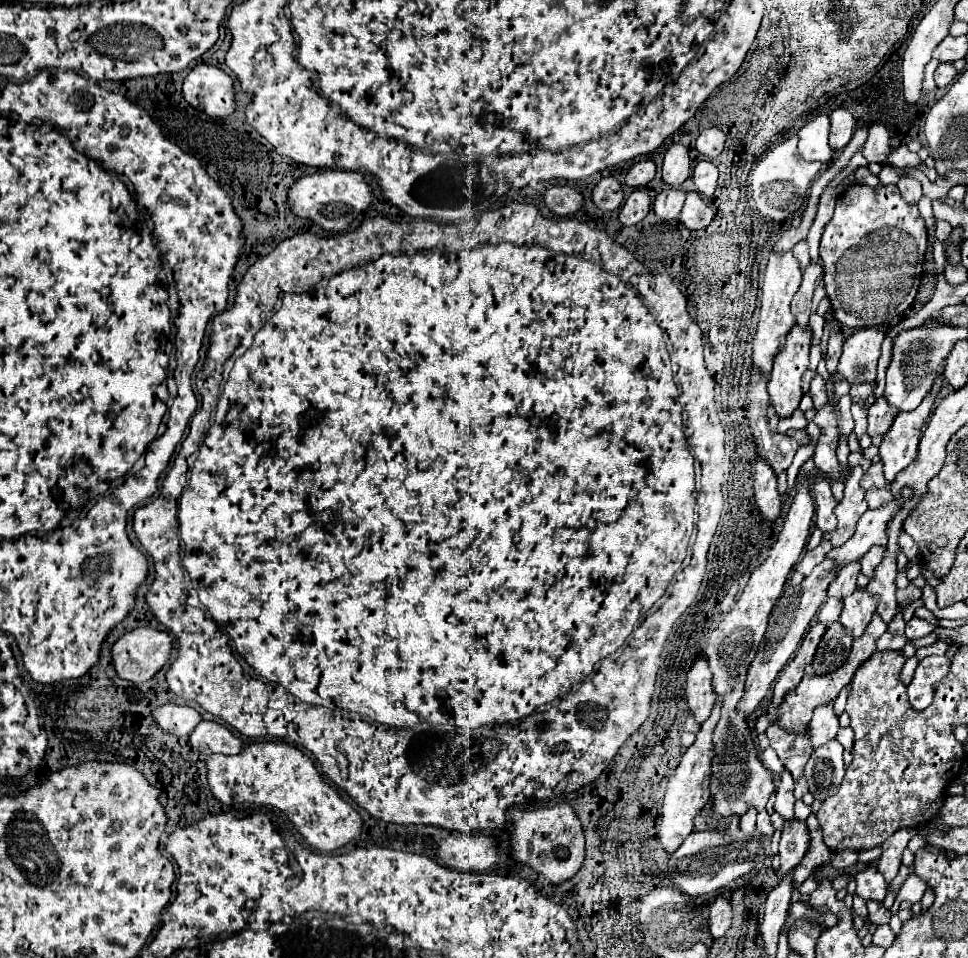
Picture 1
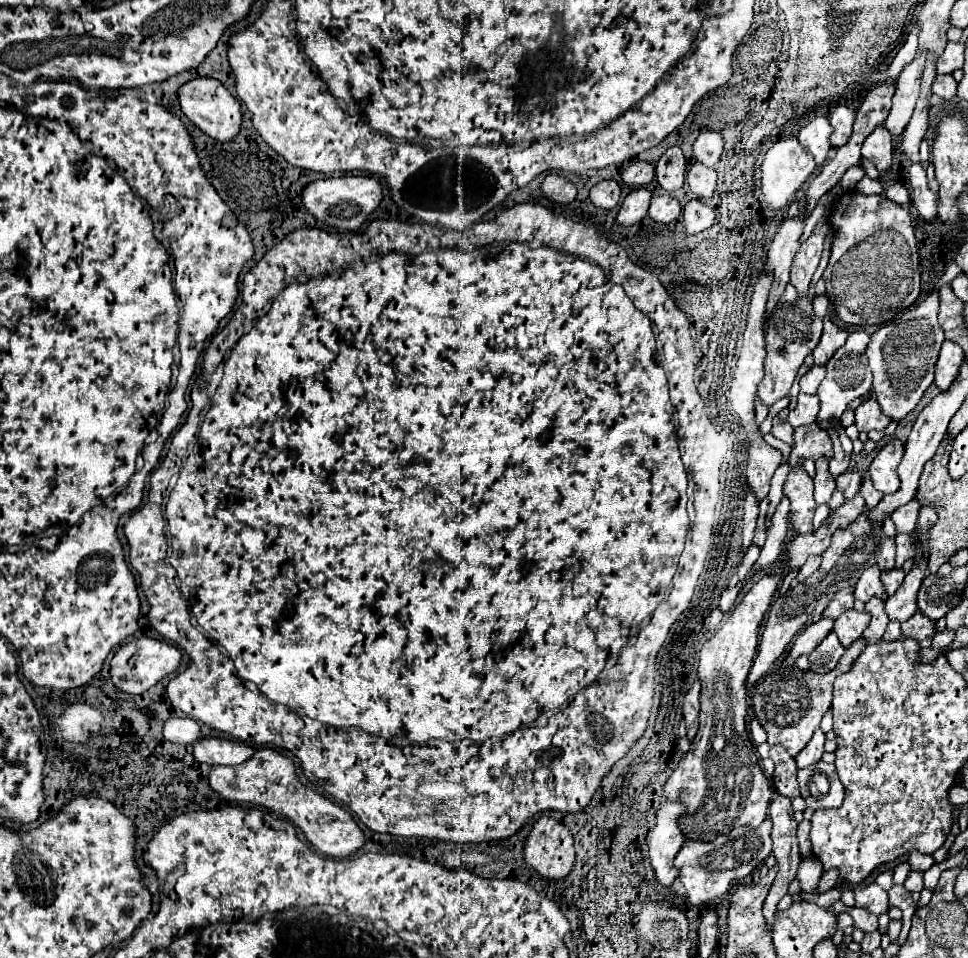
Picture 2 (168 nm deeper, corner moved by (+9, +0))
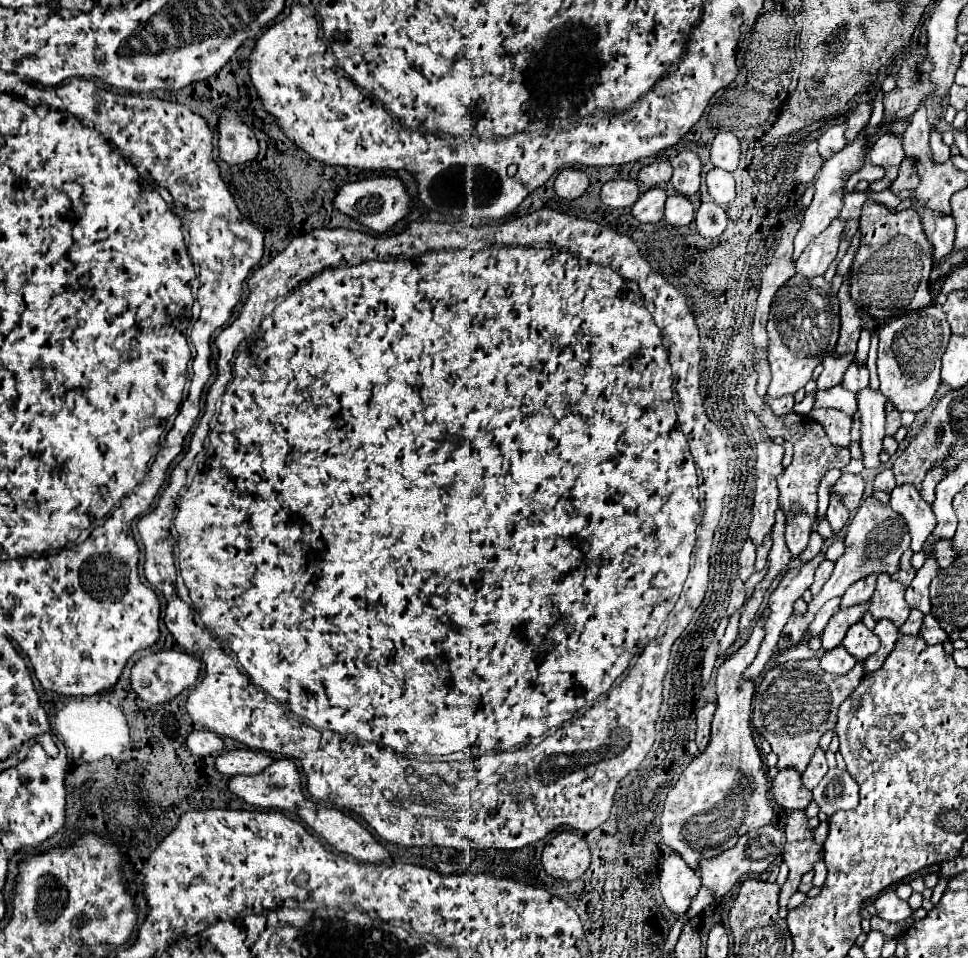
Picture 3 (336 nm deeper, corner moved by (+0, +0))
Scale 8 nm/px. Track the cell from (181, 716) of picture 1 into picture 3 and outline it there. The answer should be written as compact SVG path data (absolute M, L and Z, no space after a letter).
M193 731L187 735L187 747L195 755L209 755L219 753L223 749L223 739L211 731Z

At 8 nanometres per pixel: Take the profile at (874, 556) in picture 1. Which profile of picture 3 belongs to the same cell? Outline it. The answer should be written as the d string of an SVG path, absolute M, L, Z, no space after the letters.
M887 573L877 575L877 587L869 599L871 615L879 619L891 619L897 627L907 619L909 607L905 603L905 587L897 581L891 581Z

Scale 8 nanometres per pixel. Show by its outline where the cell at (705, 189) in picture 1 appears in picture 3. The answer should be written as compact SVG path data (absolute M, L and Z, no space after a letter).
M711 169L705 177L709 195L715 199L717 205L725 205L733 199L733 173L723 169Z

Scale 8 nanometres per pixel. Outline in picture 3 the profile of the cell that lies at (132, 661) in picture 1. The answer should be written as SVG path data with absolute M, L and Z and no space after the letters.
M163 649L163 651L155 651L149 653L145 657L141 657L133 667L131 667L131 687L133 691L147 703L163 703L173 699L175 695L179 695L183 689L191 687L199 675L201 669L201 661L195 659L193 655L185 653L185 651L177 651L177 649Z

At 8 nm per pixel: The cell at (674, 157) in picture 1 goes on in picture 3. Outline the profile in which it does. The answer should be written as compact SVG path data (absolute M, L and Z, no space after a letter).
M681 151L677 157L671 159L671 167L673 167L671 185L675 187L675 191L679 191L685 197L699 191L701 161L693 151Z

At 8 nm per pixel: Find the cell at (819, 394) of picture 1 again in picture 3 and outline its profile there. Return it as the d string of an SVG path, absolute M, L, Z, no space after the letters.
M841 355L841 357L827 357L823 361L823 373L817 379L817 389L829 389L839 385L839 379L843 379L843 371L847 369L847 363L851 363L855 355Z

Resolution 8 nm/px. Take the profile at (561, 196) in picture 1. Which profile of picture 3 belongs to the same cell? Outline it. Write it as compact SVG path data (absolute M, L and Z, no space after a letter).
M563 169L555 179L555 193L563 199L577 199L589 187L589 179L579 169Z

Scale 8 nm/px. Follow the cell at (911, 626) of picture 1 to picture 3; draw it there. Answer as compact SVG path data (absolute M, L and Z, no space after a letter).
M929 613L925 619L923 619L923 625L921 625L921 631L919 635L925 639L925 643L929 645L935 645L935 643L943 643L945 639L949 639L949 635L941 629L939 621Z

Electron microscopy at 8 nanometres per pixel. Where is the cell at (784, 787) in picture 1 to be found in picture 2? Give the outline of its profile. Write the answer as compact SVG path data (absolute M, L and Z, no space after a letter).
M774 795L770 801L770 819L772 819L772 853L778 861L778 875L776 881L764 901L764 917L770 921L774 919L776 905L778 901L788 893L790 881L796 877L798 865L802 861L800 851L798 851L798 837L796 837L796 827L798 823L794 821L794 809L790 799L782 795Z

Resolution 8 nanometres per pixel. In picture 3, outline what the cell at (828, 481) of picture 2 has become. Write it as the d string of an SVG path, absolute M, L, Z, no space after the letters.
M831 491L831 497L829 497L829 509L827 509L827 521L829 521L831 529L833 529L833 533L839 533L839 531L845 527L847 519L849 519L847 507L845 507L843 501L839 499L839 495Z

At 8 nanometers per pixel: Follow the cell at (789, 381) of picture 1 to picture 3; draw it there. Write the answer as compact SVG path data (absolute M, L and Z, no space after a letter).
M793 275L775 295L771 303L769 323L769 365L771 383L769 397L795 395L811 379L813 369L833 353L839 337L839 303L831 295L831 285L823 277L803 279L803 275Z

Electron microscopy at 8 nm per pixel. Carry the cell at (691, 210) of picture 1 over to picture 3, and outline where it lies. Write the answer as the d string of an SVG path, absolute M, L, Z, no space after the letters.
M701 203L701 207L695 213L695 223L701 237L717 237L727 227L725 209L715 203Z

